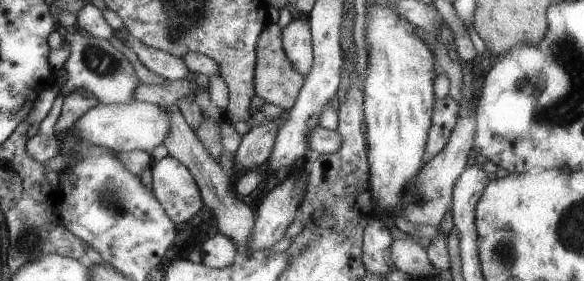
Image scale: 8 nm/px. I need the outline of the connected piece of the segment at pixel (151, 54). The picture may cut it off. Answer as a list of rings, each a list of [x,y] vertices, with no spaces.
[[[124,35],[124,39],[121,40],[128,48],[131,48],[138,61],[152,73],[164,78],[166,81],[178,81],[178,79],[188,78],[188,69],[182,62],[181,58],[176,58],[172,55],[168,55],[166,51],[160,51],[160,49],[152,49],[152,47],[146,47],[132,39],[132,35]]]

